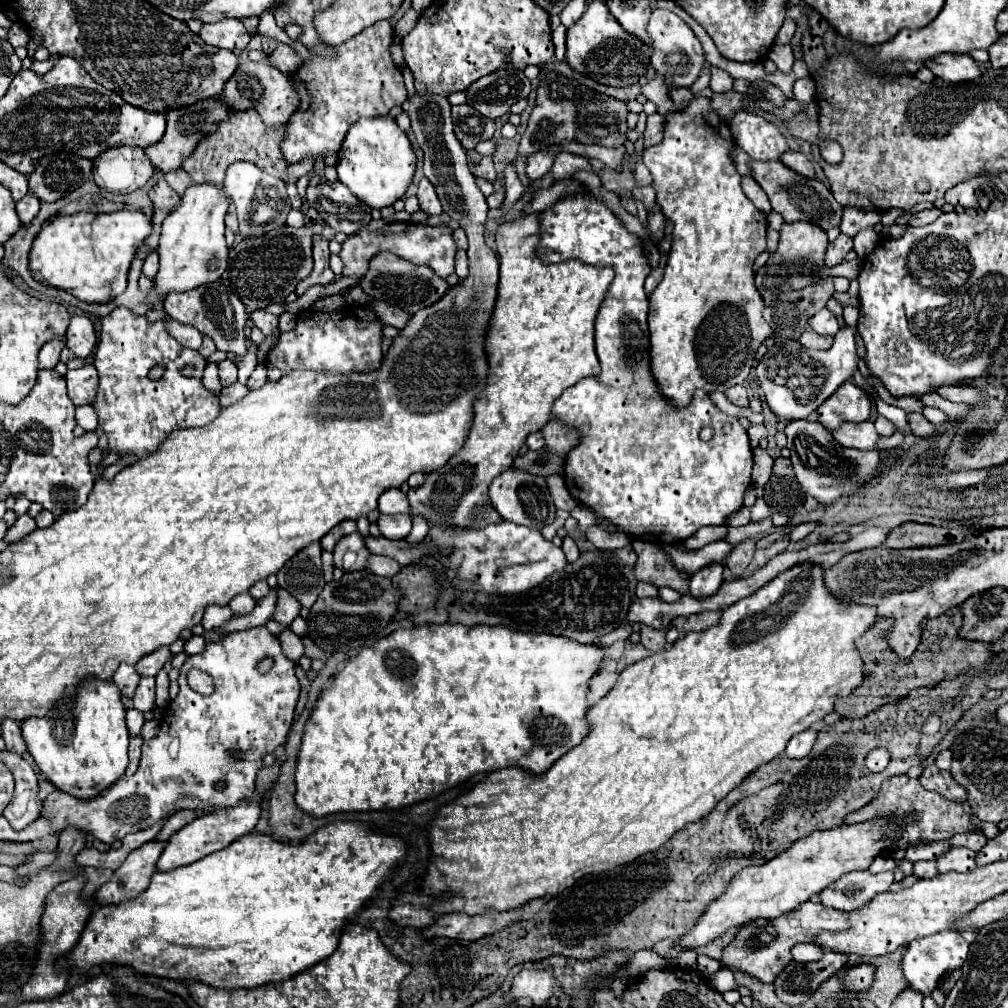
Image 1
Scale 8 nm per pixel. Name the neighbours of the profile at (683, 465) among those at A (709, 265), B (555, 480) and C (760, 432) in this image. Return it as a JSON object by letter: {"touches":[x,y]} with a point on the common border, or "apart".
{"A":{"touches":[655,374]},"B":{"touches":[568,489]},"C":{"touches":[749,441]}}

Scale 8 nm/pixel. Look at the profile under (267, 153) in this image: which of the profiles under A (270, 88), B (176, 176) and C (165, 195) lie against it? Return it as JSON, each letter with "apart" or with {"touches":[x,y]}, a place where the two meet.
{"A":{"touches":[260,119]},"B":{"touches":[187,174]},"C":"apart"}

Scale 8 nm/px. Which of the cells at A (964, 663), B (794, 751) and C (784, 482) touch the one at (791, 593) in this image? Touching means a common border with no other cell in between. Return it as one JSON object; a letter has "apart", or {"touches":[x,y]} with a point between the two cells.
{"A":{"touches":[863,666]},"B":{"touches":[794,735]},"C":"apart"}

